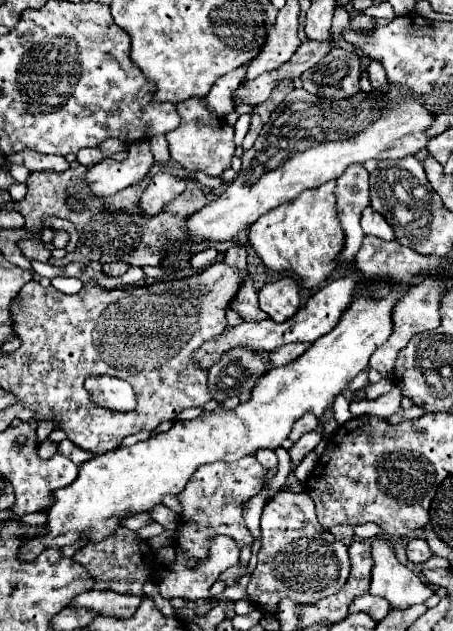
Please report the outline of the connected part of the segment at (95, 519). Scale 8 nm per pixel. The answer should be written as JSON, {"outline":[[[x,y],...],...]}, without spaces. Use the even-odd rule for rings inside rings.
{"outline":[[[365,236],[363,246],[355,258],[355,266],[359,274],[365,278],[365,286],[373,282],[373,278],[389,278],[389,282],[399,282],[397,290],[393,294],[387,294],[385,298],[369,298],[369,294],[357,294],[353,298],[353,306],[345,310],[341,316],[341,322],[323,338],[313,342],[309,350],[299,356],[295,362],[281,366],[281,368],[271,368],[253,388],[251,400],[245,404],[239,404],[233,410],[223,410],[221,406],[215,408],[213,412],[205,412],[203,416],[195,420],[179,420],[171,426],[167,432],[159,432],[143,442],[137,442],[133,446],[119,446],[117,450],[93,456],[89,462],[79,466],[79,476],[75,482],[71,482],[65,488],[59,488],[53,492],[53,504],[45,508],[43,512],[47,514],[47,524],[45,532],[37,534],[37,538],[27,538],[21,540],[19,546],[19,558],[23,562],[35,560],[45,548],[49,546],[71,546],[77,540],[85,538],[87,542],[101,542],[103,538],[111,536],[117,526],[121,526],[123,518],[139,514],[139,512],[151,512],[157,504],[161,504],[161,498],[165,494],[181,494],[185,484],[193,478],[195,470],[203,464],[211,464],[215,460],[241,460],[249,454],[255,454],[261,448],[275,450],[281,446],[281,442],[289,436],[295,420],[299,420],[305,412],[313,412],[317,418],[323,418],[323,412],[333,406],[333,400],[337,394],[349,386],[349,382],[369,366],[371,354],[387,342],[393,330],[393,306],[409,292],[409,288],[421,278],[421,274],[429,268],[429,256],[417,254],[415,250],[409,250],[407,246],[401,246],[397,240],[385,242],[375,236]]]}

